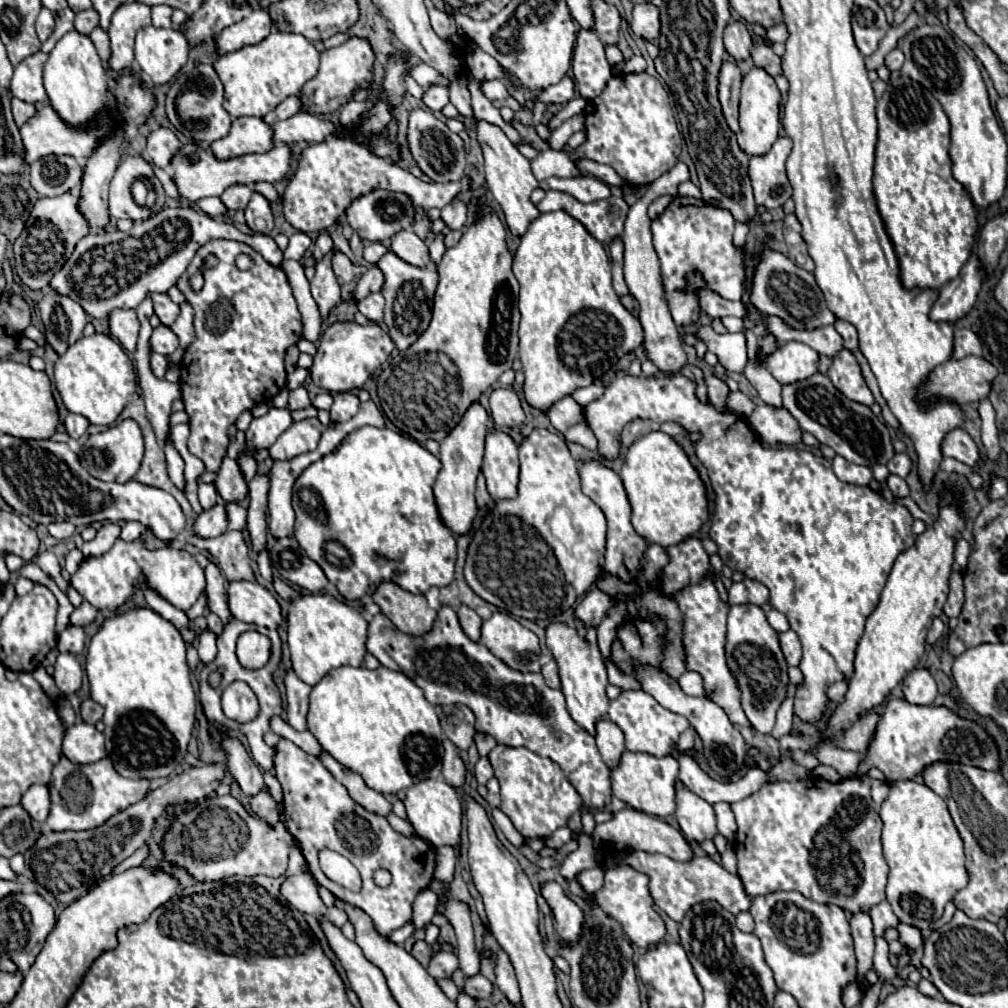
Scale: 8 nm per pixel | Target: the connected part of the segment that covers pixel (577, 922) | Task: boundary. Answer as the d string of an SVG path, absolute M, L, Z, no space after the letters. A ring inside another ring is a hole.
M556 881L544 883L540 893L554 913L556 933L560 935L562 941L574 945L574 941L578 941L578 933L582 931L582 921L584 921L582 909L564 893L564 887Z

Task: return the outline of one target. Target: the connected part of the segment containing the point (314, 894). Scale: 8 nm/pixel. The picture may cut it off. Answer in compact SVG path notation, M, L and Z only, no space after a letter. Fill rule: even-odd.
M310 869L300 875L286 877L286 881L282 883L282 895L288 899L288 903L292 907L296 907L298 911L302 911L306 915L322 917L328 913L324 901L320 899L318 883Z

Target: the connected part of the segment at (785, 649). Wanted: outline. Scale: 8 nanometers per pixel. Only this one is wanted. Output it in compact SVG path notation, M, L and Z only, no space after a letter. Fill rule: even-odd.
M790 629L790 631L780 633L778 637L780 637L780 647L782 647L782 653L784 653L788 665L798 665L798 661L802 657L802 647L800 647L798 635Z

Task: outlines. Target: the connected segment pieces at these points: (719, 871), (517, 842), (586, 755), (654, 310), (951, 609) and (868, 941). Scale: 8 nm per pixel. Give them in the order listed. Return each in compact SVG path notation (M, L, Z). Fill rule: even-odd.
M610 851L608 865L602 865L602 871L614 869L618 865L628 865L628 867L644 873L650 879L648 889L650 889L650 897L652 897L654 905L660 907L670 919L674 919L678 923L684 919L684 915L688 913L688 909L692 905L702 903L702 901L718 901L732 915L738 915L738 913L750 909L752 899L742 889L742 881L738 879L738 875L730 875L724 867L714 863L708 855L706 857L694 855L694 859L680 863L680 861L674 861L660 853L650 855L650 853L642 853L642 851L628 851L622 859L618 859L616 851Z
M499 809L492 810L492 817L495 823L502 830L505 837L518 849L524 845L524 837L514 828L512 822L508 817Z
M440 607L432 631L424 637L410 637L398 631L384 613L378 613L370 619L366 647L382 667L398 671L414 681L432 705L462 703L476 715L476 731L488 733L508 747L526 747L558 763L588 809L592 809L594 793L604 795L604 805L610 803L610 769L604 765L594 737L580 725L574 725L562 691L548 687L542 673L514 671L486 647L470 641L452 607ZM512 687L516 687L516 691L510 691Z
M678 161L678 165L674 165L674 169L666 171L660 179L656 179L654 183L650 183L644 191L644 195L630 207L626 223L624 223L624 231L622 231L622 241L624 241L624 277L626 277L626 285L630 289L630 293L638 299L640 303L640 325L644 329L644 351L646 357L662 371L662 373L680 373L680 369L686 365L686 353L682 349L682 341L680 341L680 333L670 317L668 305L664 301L664 293L662 293L662 281L660 281L660 261L658 255L654 253L652 247L652 233L650 233L650 219L646 215L648 205L660 197L660 195L676 195L678 193L678 185L688 181L688 167Z
M952 573L950 577L950 593L948 601L944 605L944 613L948 617L958 617L964 605L964 583L962 583L962 573Z
M856 913L850 919L852 937L854 937L854 951L856 951L856 983L862 989L868 989L866 973L872 969L872 957L874 957L874 933L872 933L872 921L868 913Z

